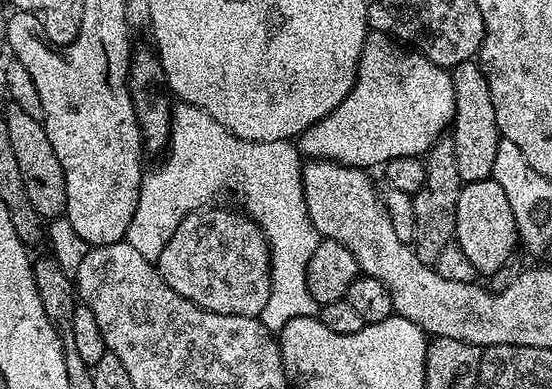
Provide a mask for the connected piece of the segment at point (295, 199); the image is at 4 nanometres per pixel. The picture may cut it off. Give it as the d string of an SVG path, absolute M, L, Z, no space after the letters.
M178 101L173 108L169 144L160 165L161 174L181 174L181 210L200 210L213 204L220 194L234 194L241 201L240 209L264 232L269 242L269 295L265 311L259 317L268 330L279 332L283 324L290 320L299 316L312 318L318 313L317 302L307 288L307 263L311 260L311 252L315 252L319 235L311 224L303 196L303 155L292 141L244 142L242 138L236 138L227 128L223 128L219 120L207 116L203 108Z

